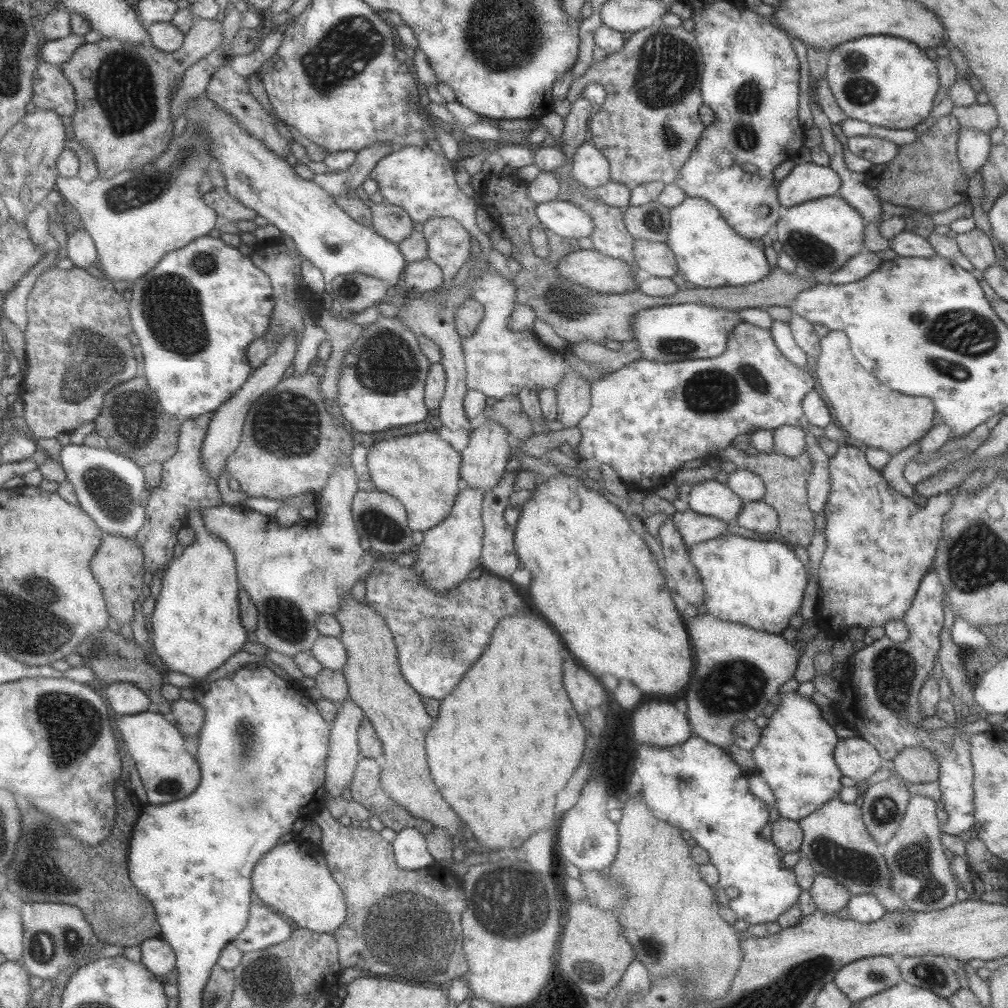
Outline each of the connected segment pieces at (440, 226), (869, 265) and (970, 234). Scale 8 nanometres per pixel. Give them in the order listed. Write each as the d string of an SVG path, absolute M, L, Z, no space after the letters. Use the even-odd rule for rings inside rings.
M447 216L427 220L422 230L429 247L429 259L443 270L444 282L450 282L468 262L472 234L457 220Z
M864 250L839 268L831 273L831 282L834 284L848 284L857 280L866 278L871 272L874 272L883 261L870 250Z
M975 228L962 234L958 233L955 239L962 254L970 260L976 270L984 272L998 262L994 244L982 230Z

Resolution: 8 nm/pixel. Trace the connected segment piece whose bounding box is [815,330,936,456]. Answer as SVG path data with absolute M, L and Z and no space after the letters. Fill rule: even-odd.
M829 330L820 339L820 352L815 358L815 376L826 394L838 426L868 447L879 448L891 456L920 440L930 430L935 406L927 396L900 394L880 382L853 355L844 331Z

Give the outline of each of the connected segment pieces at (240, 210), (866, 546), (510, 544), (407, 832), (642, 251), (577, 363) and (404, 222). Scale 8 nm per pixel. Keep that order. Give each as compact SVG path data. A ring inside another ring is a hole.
M214 187L210 192L201 194L201 199L218 215L228 218L232 223L236 223L238 220L253 220L257 216L255 210L250 210L250 208L240 204L224 188Z
M841 442L837 453L829 458L829 477L831 489L824 507L823 513L826 517L825 534L826 545L820 568L818 571L818 582L820 586L820 616L838 616L844 626L860 626L864 629L876 626L884 626L889 620L902 619L911 607L916 592L922 582L924 575L933 569L933 563L938 548L938 542L942 537L943 521L946 513L952 508L954 492L946 491L927 498L927 505L920 507L914 503L913 497L907 497L894 490L892 485L884 478L882 472L873 468L866 461L865 452L860 448Z
M518 471L506 472L498 481L498 484L492 490L485 493L481 512L484 526L481 565L484 566L484 570L507 579L510 578L515 570L521 567L514 545L515 528L509 526L504 519L504 510L506 510L507 506L510 506L508 500L514 492L513 484L517 474Z
M406 827L397 832L391 843L397 865L404 870L418 870L437 864L427 849L425 834L419 830Z
M635 239L634 252L637 265L644 275L658 278L672 278L678 272L673 250L662 242Z
M481 255L472 263L474 268L470 275L475 278L475 286L473 286L472 297L476 299L485 310L484 319L478 325L476 332L464 338L462 341L463 355L465 356L465 365L467 370L466 384L469 390L477 390L486 396L500 400L504 396L517 395L521 388L531 388L536 392L543 388L553 388L561 381L566 369L572 367L576 369L586 379L589 384L595 380L601 379L604 375L612 372L605 372L599 368L599 364L589 366L587 362L578 358L570 348L563 351L556 351L542 345L534 331L523 331L522 333L514 333L508 329L508 320L512 311L517 305L517 288L512 283L509 283L502 275L499 275L495 268L485 260Z
M359 193L368 204L373 214L373 229L394 244L400 244L413 231L414 221L404 208L388 203L374 203L367 194Z

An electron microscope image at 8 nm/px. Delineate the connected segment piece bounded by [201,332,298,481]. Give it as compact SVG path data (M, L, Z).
M291 332L287 338L280 342L271 355L259 366L254 374L246 379L246 382L228 399L221 404L210 421L206 438L201 448L203 467L210 478L218 480L221 472L225 470L227 458L236 450L242 436L242 427L250 407L271 388L274 388L284 376L284 371L292 364L297 351L298 342L295 334Z

